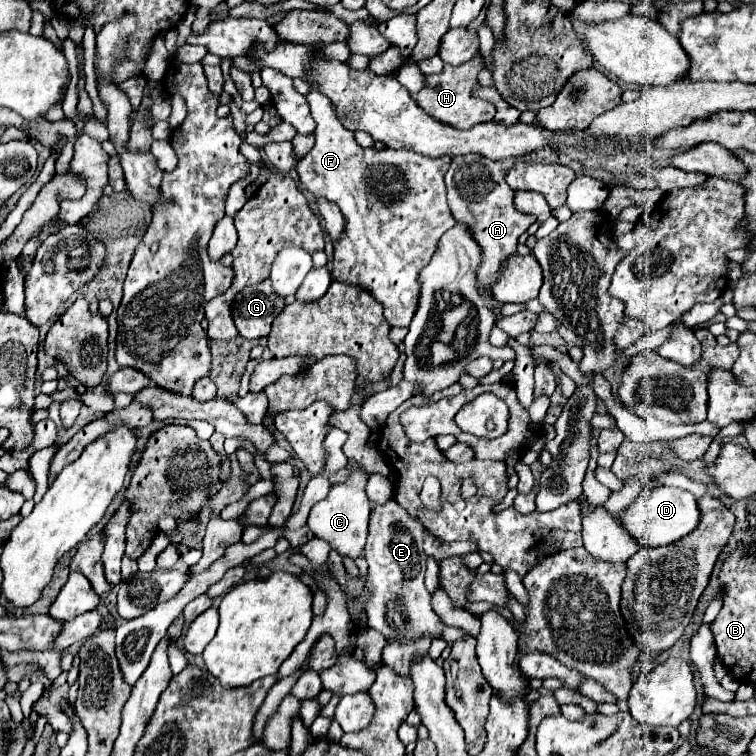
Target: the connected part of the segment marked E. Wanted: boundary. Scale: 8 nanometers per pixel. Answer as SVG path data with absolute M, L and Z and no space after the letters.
M390 500L388 504L376 504L372 508L370 532L368 532L366 550L364 550L366 562L368 562L366 588L370 590L370 598L364 602L364 610L368 614L368 626L378 630L386 638L402 638L402 642L408 640L406 636L422 636L422 634L430 634L432 638L438 638L438 634L442 634L448 644L458 642L464 638L464 632L460 628L444 626L430 606L430 592L424 586L424 570L426 570L426 558L428 558L422 550L424 532L426 528L422 526L422 522L418 522L416 518L410 518L394 500Z

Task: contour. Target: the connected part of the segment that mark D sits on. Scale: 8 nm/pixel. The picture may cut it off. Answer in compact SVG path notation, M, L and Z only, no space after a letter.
M658 486L658 488L642 488L640 496L626 506L624 512L618 514L618 520L622 528L630 534L630 538L638 546L646 548L658 548L658 546L668 546L698 526L698 504L694 502L694 496L686 490L680 488L668 488L668 486Z

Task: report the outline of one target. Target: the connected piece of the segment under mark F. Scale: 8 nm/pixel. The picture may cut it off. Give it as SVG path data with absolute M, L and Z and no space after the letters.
M310 90L308 104L312 110L312 118L316 122L314 148L296 164L298 176L302 186L318 196L328 198L330 202L338 204L344 214L344 232L342 238L334 244L334 268L332 278L338 278L346 284L358 284L372 292L372 296L384 306L386 322L390 326L408 326L418 308L420 296L420 270L430 262L432 254L436 252L440 236L456 226L454 216L446 204L446 186L444 174L450 166L450 156L422 156L412 150L376 150L370 148L370 158L366 156L366 148L362 148L354 140L354 132L346 130L336 112L334 104L318 90Z

